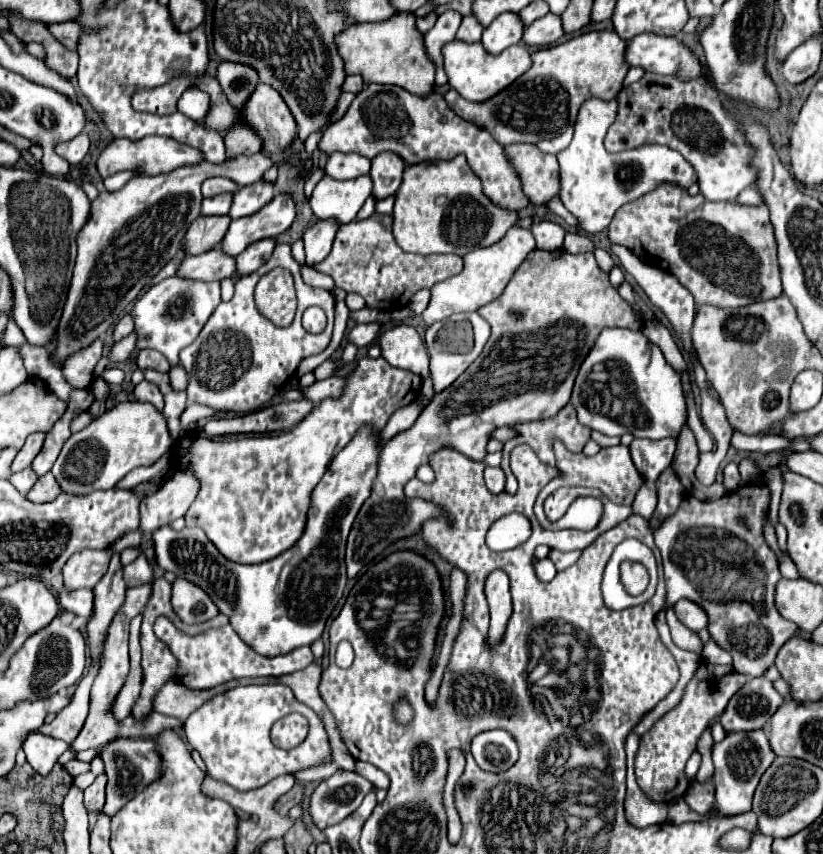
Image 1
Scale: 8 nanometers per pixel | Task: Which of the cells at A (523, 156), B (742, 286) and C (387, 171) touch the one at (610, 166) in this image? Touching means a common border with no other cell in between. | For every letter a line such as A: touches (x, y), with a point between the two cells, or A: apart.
A: touches (559, 174)
B: touches (643, 196)
C: apart

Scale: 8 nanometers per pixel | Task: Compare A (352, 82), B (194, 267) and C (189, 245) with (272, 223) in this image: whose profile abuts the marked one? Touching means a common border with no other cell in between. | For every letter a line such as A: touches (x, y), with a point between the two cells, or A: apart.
A: apart
B: touches (223, 254)
C: touches (224, 234)

